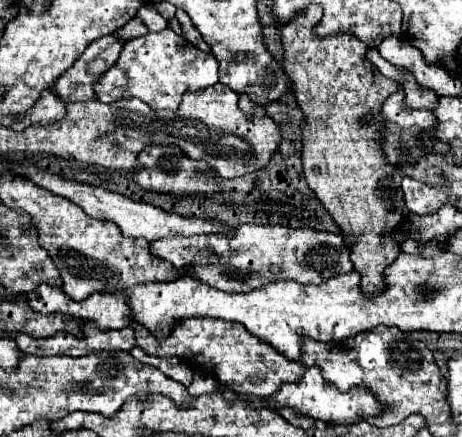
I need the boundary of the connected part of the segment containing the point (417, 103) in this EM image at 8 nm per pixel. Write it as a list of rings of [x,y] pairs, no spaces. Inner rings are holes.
[[[407,74],[407,80],[403,84],[403,92],[405,92],[407,106],[411,106],[411,108],[429,108],[429,110],[433,110],[437,106],[437,100],[439,100],[435,96],[435,92],[421,88],[411,74]]]

